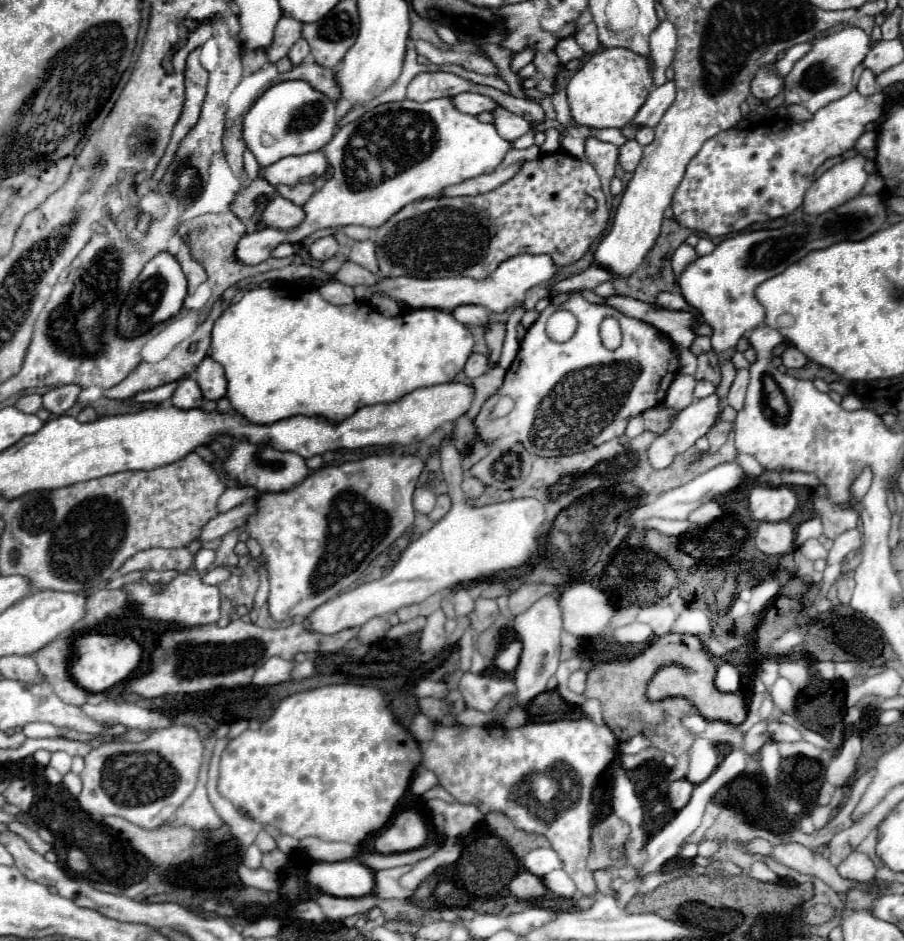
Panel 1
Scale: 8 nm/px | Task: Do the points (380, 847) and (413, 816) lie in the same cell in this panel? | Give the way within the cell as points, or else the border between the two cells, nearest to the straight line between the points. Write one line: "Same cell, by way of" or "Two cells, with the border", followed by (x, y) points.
Same cell, by way of (401, 840)

